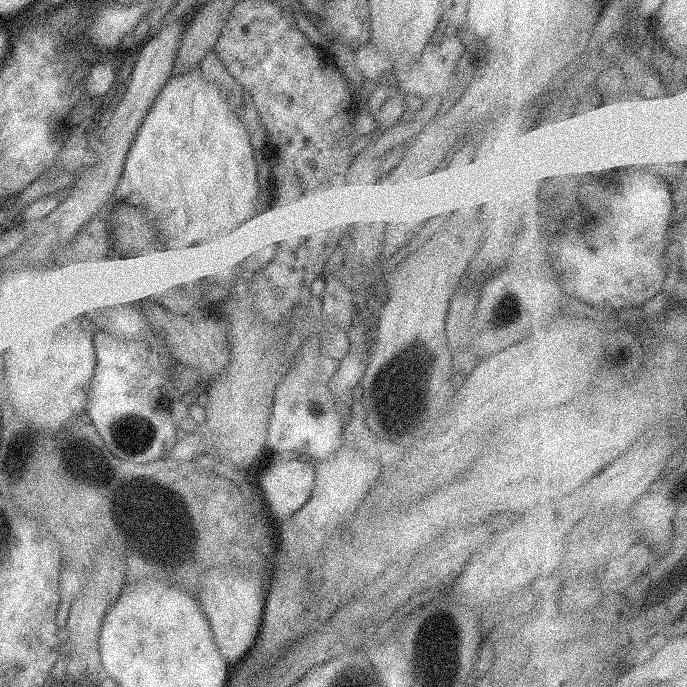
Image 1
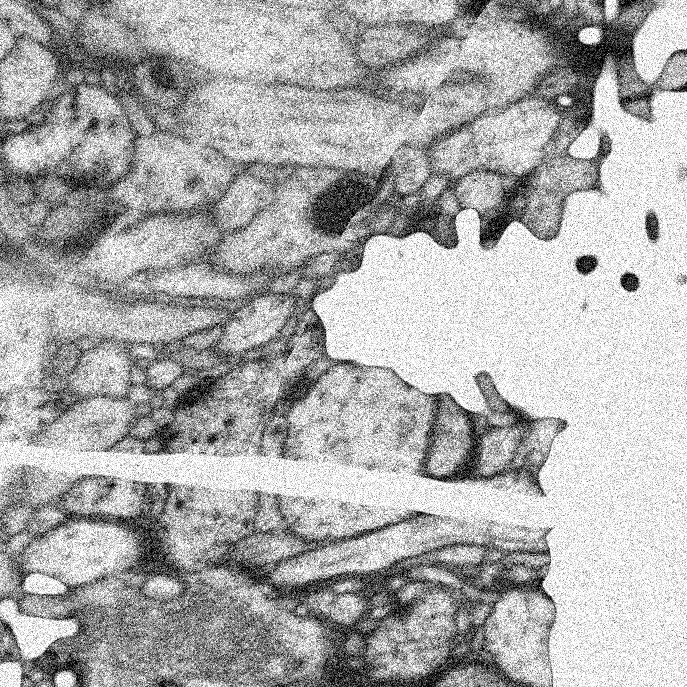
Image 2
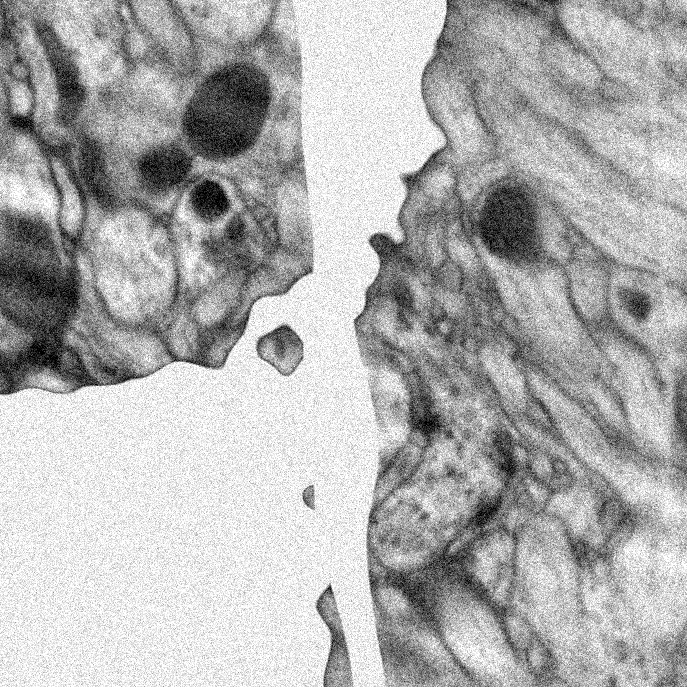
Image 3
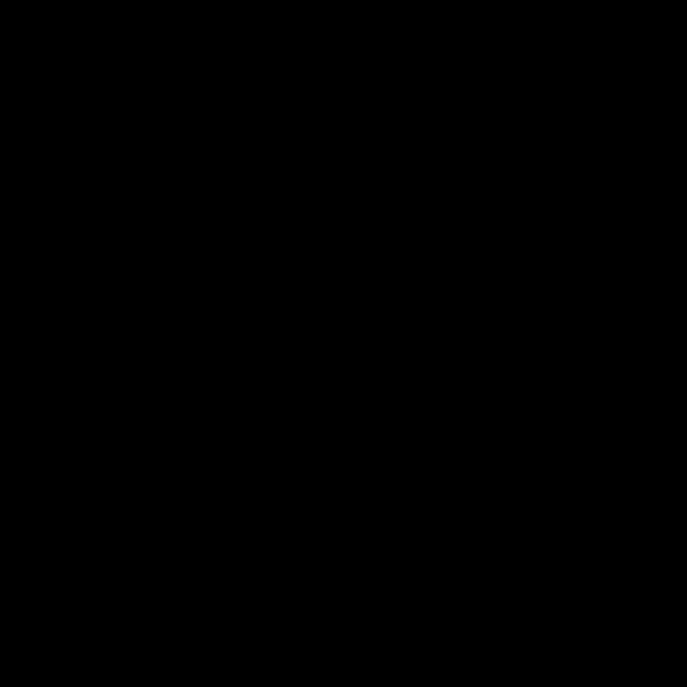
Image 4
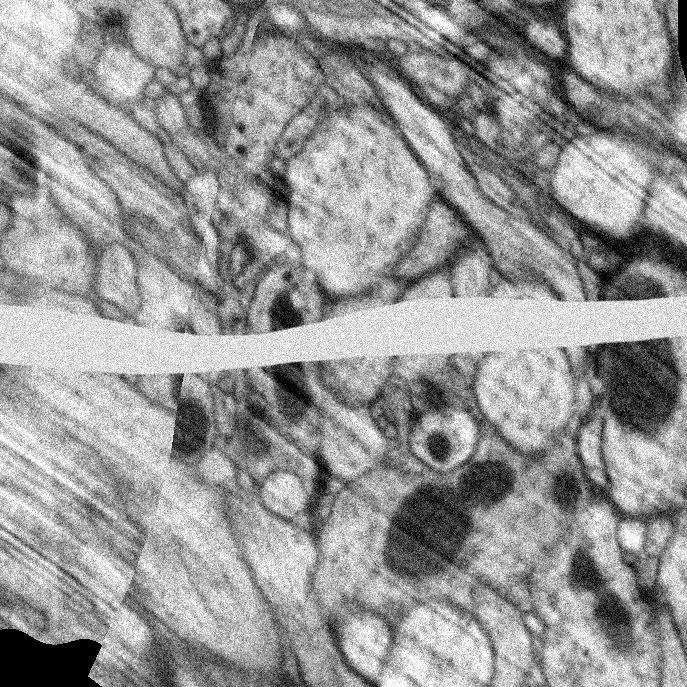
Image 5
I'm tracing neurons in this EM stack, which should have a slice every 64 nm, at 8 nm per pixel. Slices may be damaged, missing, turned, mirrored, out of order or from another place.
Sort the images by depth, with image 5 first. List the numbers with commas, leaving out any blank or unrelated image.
5, 2, 3, 1

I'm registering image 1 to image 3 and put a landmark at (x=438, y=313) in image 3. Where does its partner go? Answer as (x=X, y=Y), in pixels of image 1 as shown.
(x=317, y=304)

